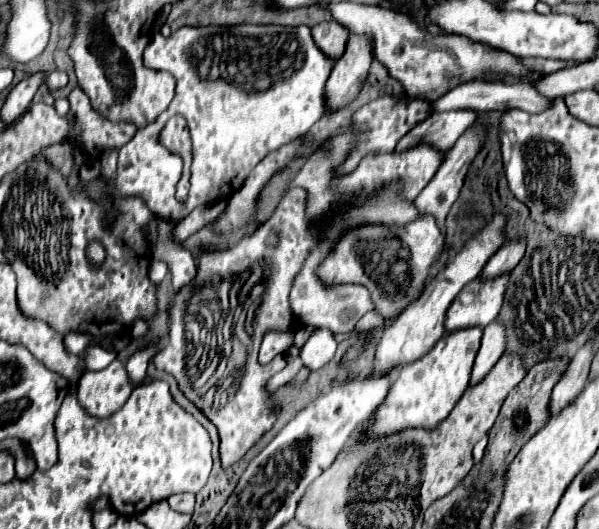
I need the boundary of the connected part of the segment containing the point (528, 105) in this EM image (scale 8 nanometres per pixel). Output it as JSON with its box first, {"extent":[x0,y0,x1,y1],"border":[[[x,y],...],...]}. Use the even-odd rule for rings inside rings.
{"extent":[432,82,554,114],"border":[[[468,82],[464,86],[458,86],[458,90],[452,90],[452,94],[446,94],[444,98],[432,102],[436,106],[436,112],[440,110],[460,110],[470,108],[474,112],[506,112],[506,110],[524,110],[530,114],[540,114],[552,106],[554,98],[542,96],[532,86],[520,86],[520,84],[502,84],[502,82]]]}

